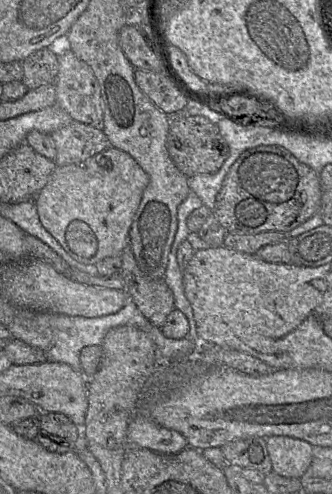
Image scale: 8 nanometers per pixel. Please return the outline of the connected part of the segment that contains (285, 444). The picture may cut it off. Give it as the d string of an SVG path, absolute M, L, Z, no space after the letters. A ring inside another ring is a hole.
M270 436L266 442L274 473L287 478L304 475L312 462L313 445L289 436Z

